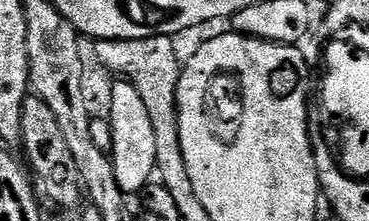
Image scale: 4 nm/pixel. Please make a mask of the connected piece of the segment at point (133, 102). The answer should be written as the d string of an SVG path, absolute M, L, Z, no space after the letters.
M117 80L111 90L111 148L109 147L117 184L123 193L138 195L154 177L157 169L157 143L154 121L139 94L128 80Z

